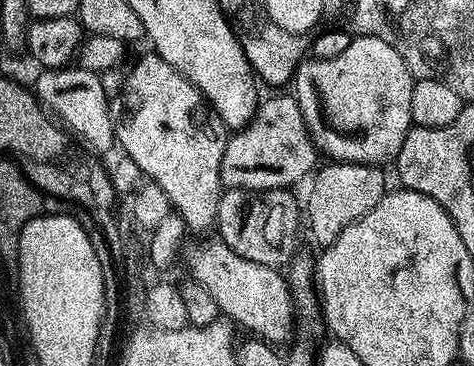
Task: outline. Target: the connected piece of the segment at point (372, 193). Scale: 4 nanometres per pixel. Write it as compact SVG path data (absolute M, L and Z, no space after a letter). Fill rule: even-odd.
M338 163L321 166L311 180L312 192L306 199L306 223L312 226L312 235L323 245L331 243L350 225L366 217L384 200L386 186L379 166L370 163ZM321 170L321 171L320 171ZM320 171L320 172L319 172ZM316 179L316 180L315 180Z

